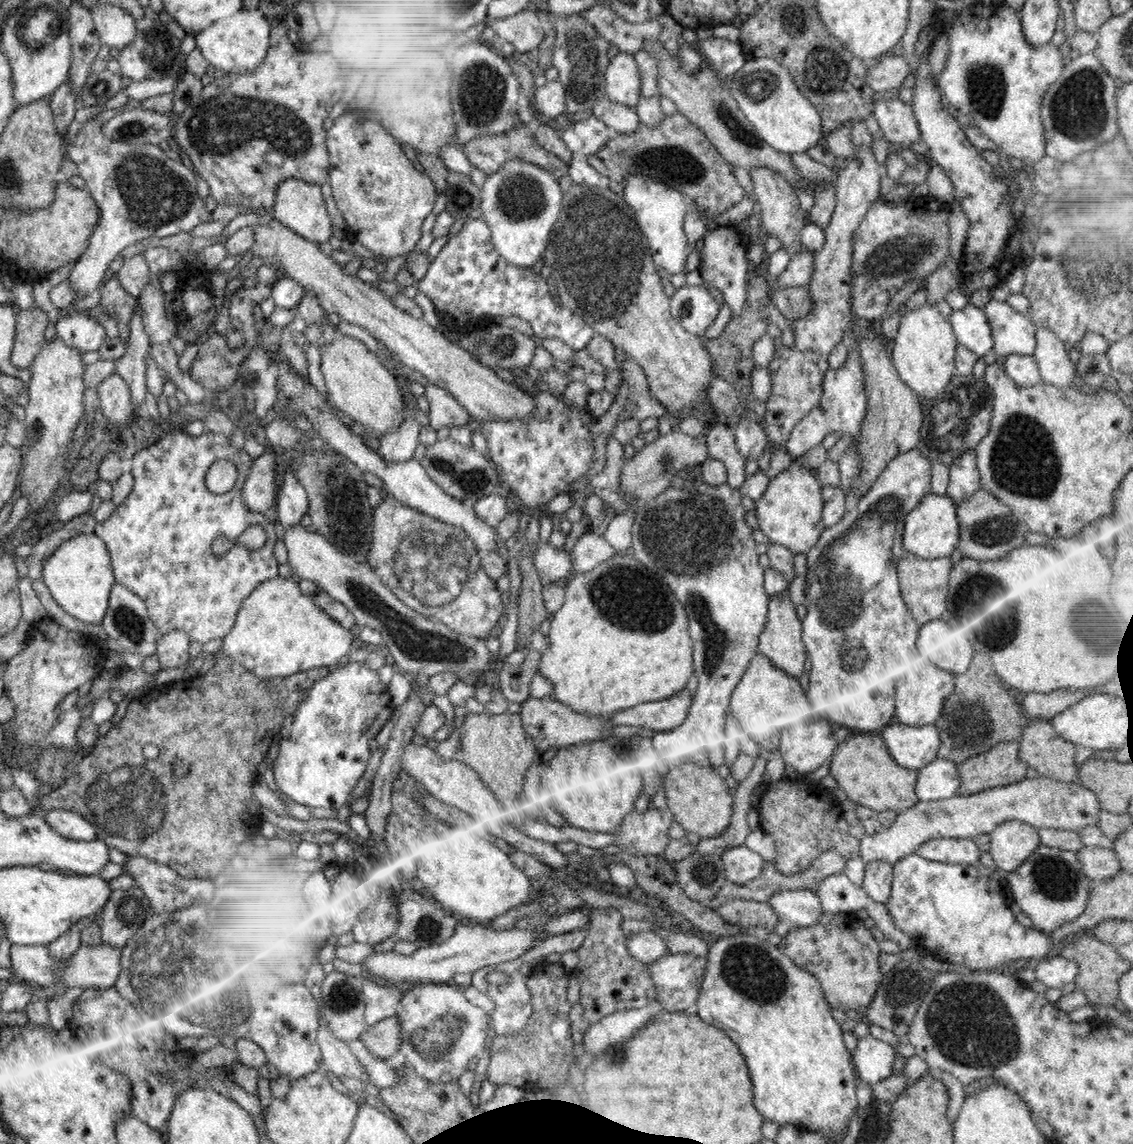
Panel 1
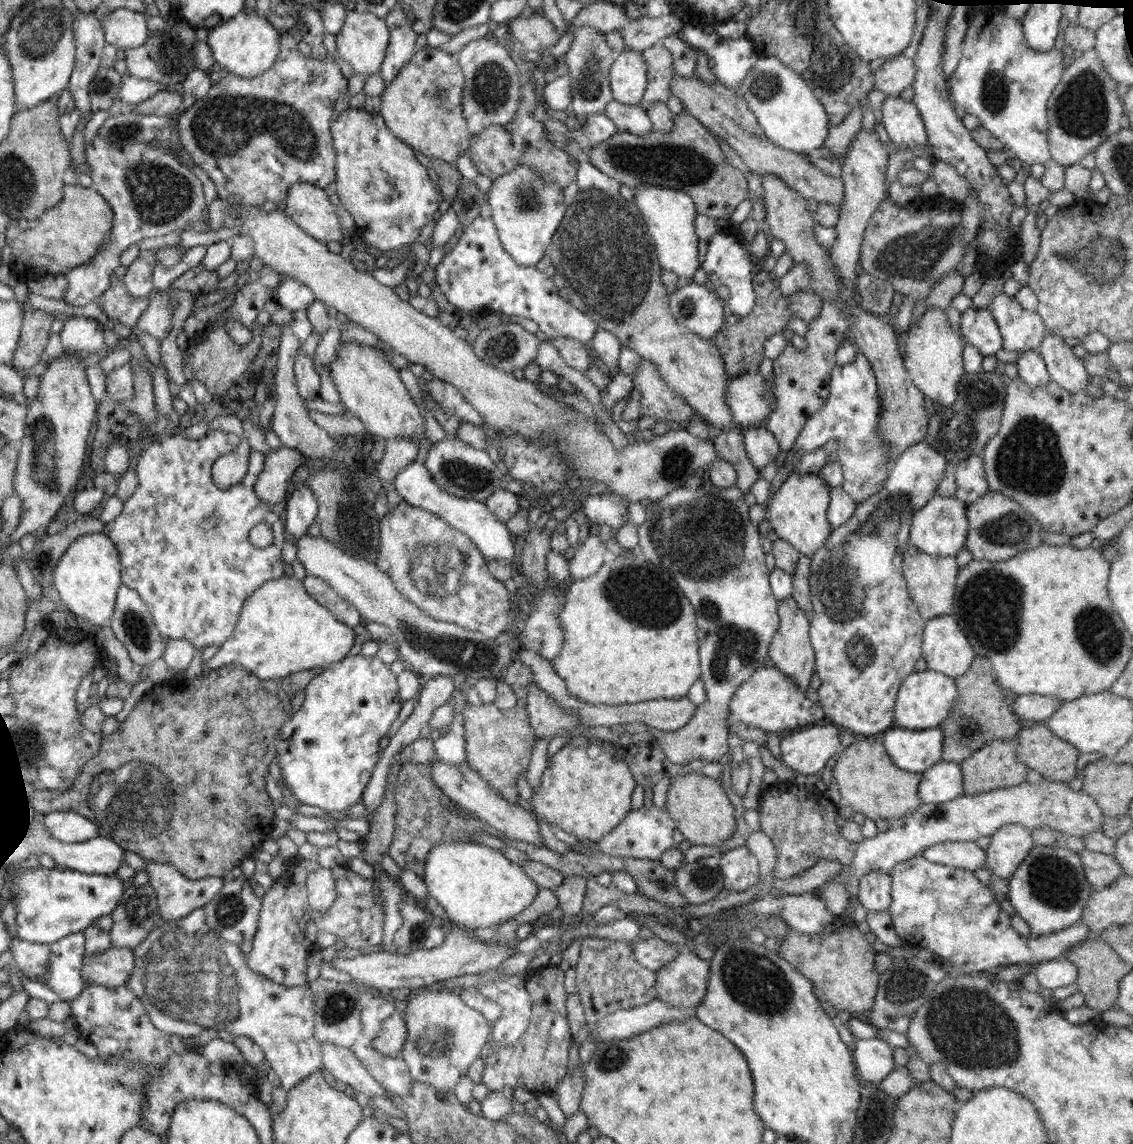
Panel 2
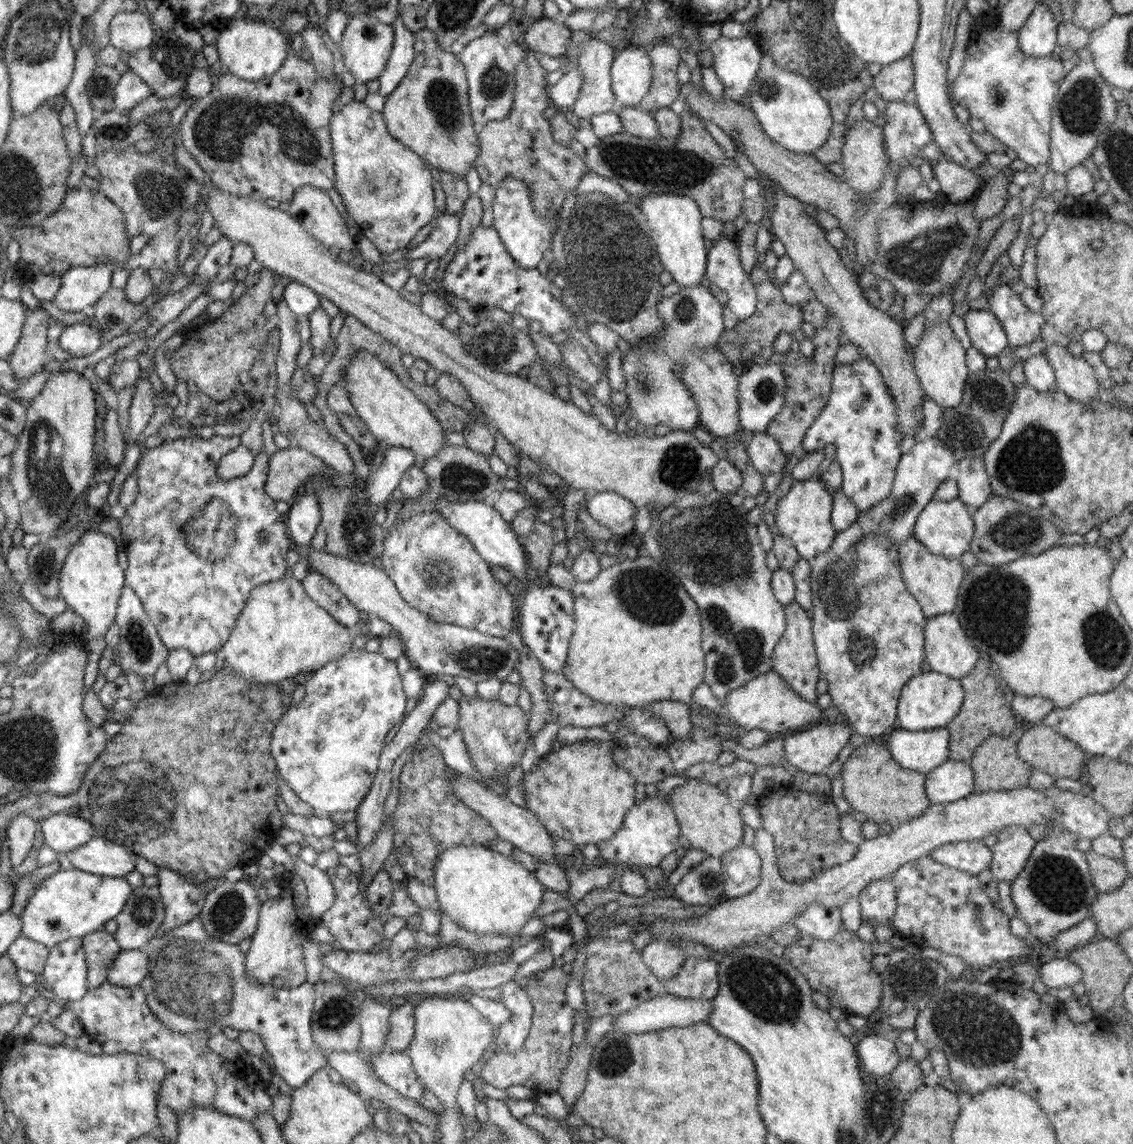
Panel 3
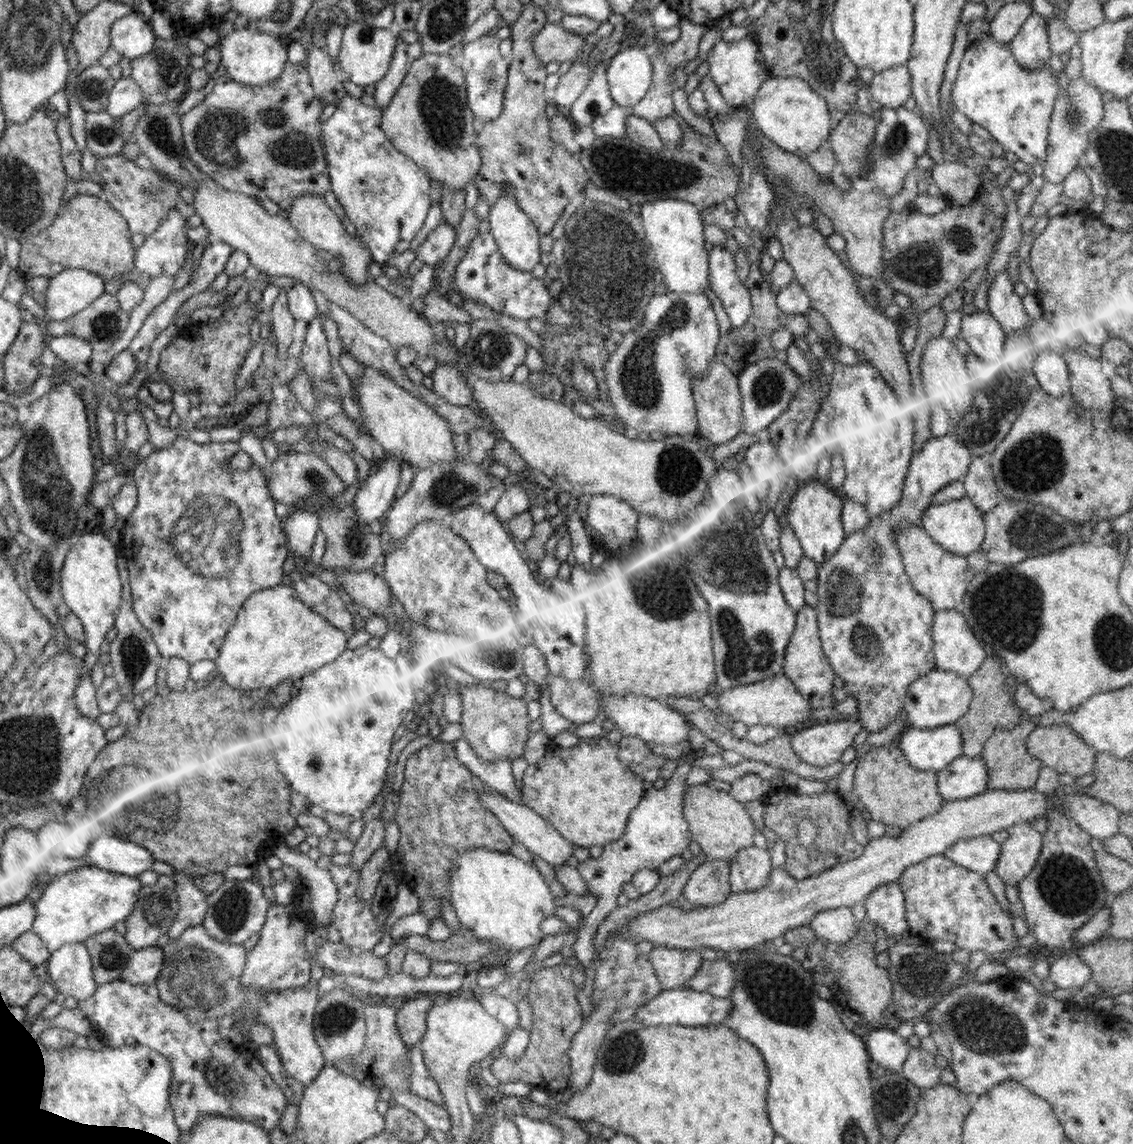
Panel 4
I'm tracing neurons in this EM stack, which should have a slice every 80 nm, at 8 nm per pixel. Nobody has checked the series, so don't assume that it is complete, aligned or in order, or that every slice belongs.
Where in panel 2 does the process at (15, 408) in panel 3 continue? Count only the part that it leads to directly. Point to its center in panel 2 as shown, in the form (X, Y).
(9, 418)

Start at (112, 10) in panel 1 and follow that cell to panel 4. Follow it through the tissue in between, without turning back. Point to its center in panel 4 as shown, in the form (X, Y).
(133, 37)

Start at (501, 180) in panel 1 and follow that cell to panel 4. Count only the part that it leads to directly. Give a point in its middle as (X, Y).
(517, 238)

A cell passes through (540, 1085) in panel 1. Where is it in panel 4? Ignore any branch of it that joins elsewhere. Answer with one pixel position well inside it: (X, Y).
(557, 1016)

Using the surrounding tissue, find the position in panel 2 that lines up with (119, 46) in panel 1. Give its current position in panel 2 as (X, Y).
(123, 44)

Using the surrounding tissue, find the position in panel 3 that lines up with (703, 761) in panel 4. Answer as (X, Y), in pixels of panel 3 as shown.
(698, 764)

